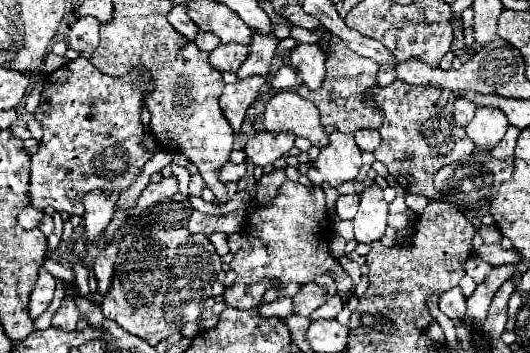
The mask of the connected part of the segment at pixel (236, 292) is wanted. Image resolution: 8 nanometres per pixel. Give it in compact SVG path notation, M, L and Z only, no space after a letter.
M285 181L273 201L247 209L249 229L247 243L229 263L237 273L231 287L225 289L225 301L237 309L251 309L261 303L269 281L279 283L309 283L325 271L333 273L341 299L351 291L351 279L329 253L329 217L325 213L325 193L321 187L305 187L295 181Z

